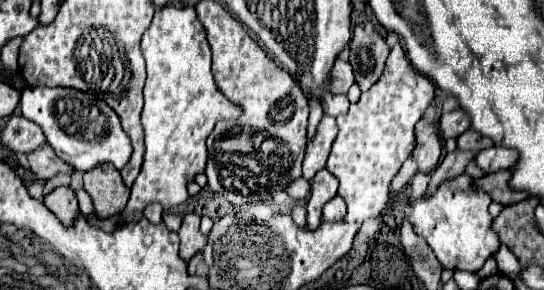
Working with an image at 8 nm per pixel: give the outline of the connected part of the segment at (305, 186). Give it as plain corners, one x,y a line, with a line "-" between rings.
296,179
288,189
286,189
286,193
288,193
288,197
292,197
292,199
304,199
306,195
308,195
308,191
310,191
310,183
306,181
306,179

